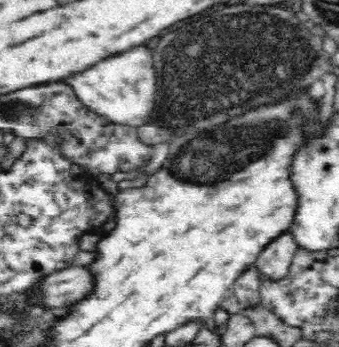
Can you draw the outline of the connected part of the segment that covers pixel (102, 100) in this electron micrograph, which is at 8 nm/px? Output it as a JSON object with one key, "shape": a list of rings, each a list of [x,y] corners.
{"shape":[[[143,46],[131,48],[117,56],[97,62],[93,68],[85,72],[77,72],[73,76],[63,78],[65,84],[73,88],[77,98],[87,109],[95,112],[100,118],[126,127],[137,127],[149,120],[149,110],[153,106],[153,90],[155,90],[155,76],[153,64],[149,58],[149,50]]]}

